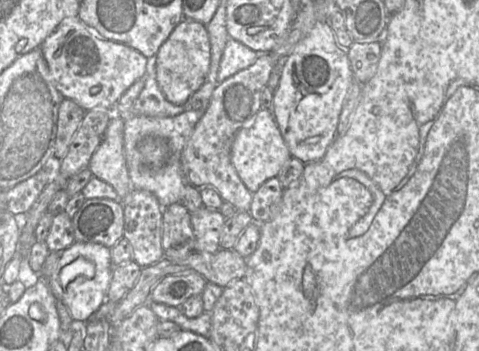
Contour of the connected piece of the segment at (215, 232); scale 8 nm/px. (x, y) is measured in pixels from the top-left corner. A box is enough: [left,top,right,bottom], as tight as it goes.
[191,207,226,253]

